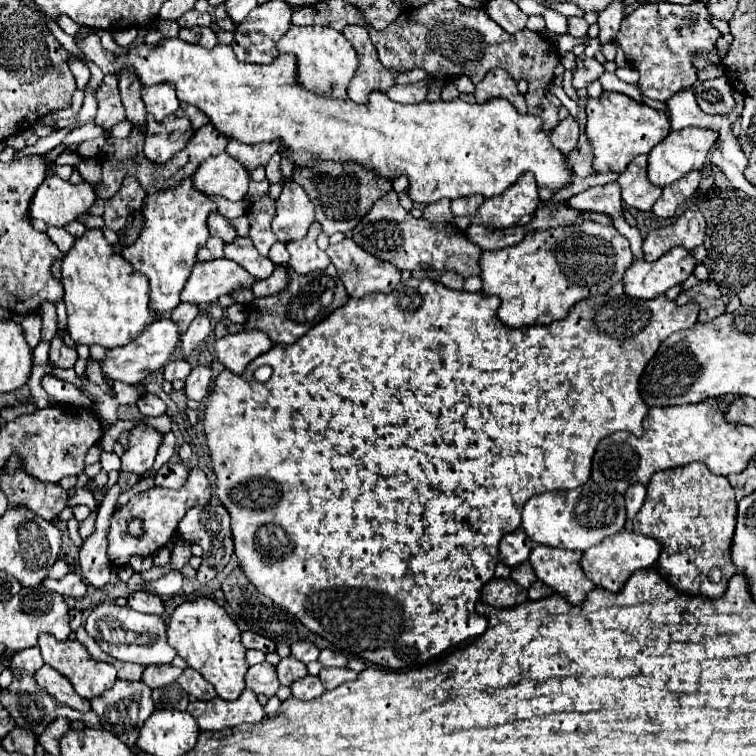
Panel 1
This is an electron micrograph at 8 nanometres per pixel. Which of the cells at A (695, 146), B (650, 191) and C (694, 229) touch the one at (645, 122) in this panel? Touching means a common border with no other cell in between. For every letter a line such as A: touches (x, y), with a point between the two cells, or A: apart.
A: touches (659, 142)
B: touches (632, 161)
C: apart

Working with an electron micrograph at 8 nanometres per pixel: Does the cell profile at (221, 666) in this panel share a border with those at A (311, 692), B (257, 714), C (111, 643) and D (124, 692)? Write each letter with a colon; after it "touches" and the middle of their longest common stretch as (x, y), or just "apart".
A: apart
B: touches (231, 699)
C: touches (167, 640)
D: apart

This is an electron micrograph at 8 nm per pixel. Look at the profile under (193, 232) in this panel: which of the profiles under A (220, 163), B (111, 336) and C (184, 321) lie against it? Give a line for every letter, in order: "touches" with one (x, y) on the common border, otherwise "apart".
A: touches (198, 189)
B: touches (146, 280)
C: touches (173, 308)

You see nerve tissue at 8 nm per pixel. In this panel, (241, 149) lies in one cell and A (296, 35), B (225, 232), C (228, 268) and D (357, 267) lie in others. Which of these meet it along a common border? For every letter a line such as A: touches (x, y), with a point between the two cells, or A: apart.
A: apart
B: apart
C: apart
D: apart

